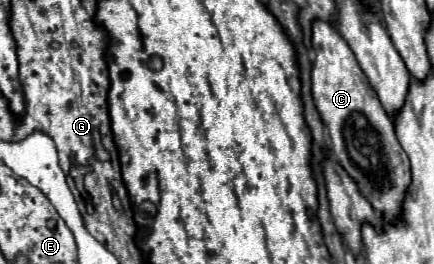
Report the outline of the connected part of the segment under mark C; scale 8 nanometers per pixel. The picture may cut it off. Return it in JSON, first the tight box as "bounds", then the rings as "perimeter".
{"bounds":[311,20,411,214],"perimeter":[[[313,20],[311,30],[311,46],[315,52],[311,90],[321,120],[329,128],[331,150],[341,166],[359,182],[359,190],[363,190],[371,206],[395,214],[395,210],[399,210],[399,198],[403,198],[403,190],[407,190],[411,182],[411,170],[407,166],[407,154],[403,154],[395,138],[393,122],[337,28],[329,22]]]}

